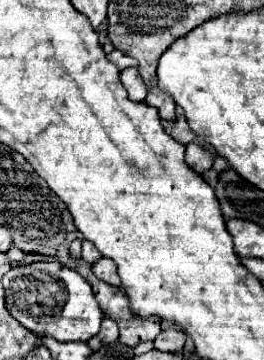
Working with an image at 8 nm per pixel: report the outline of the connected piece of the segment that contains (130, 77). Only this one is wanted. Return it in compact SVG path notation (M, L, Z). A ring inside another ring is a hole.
M135 67L127 69L127 71L121 71L121 81L129 93L129 99L131 101L137 101L137 103L143 103L145 97L147 97L147 87L139 75L139 71Z

